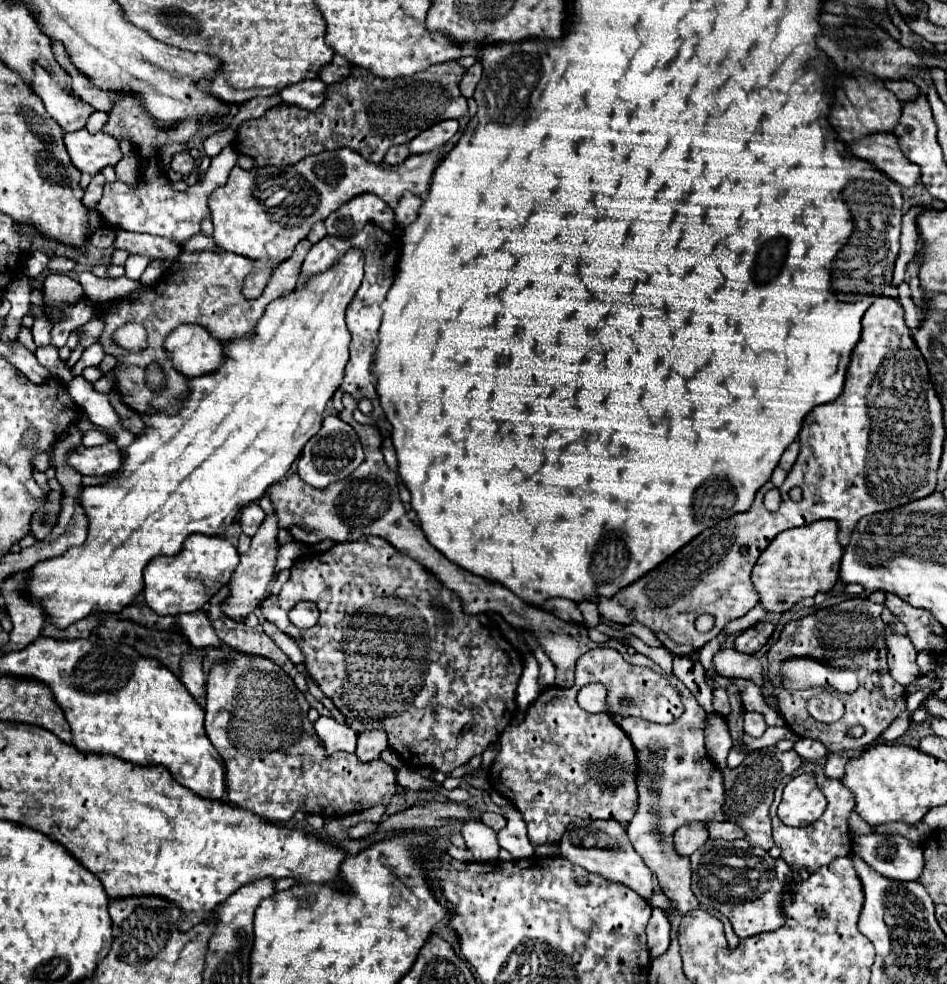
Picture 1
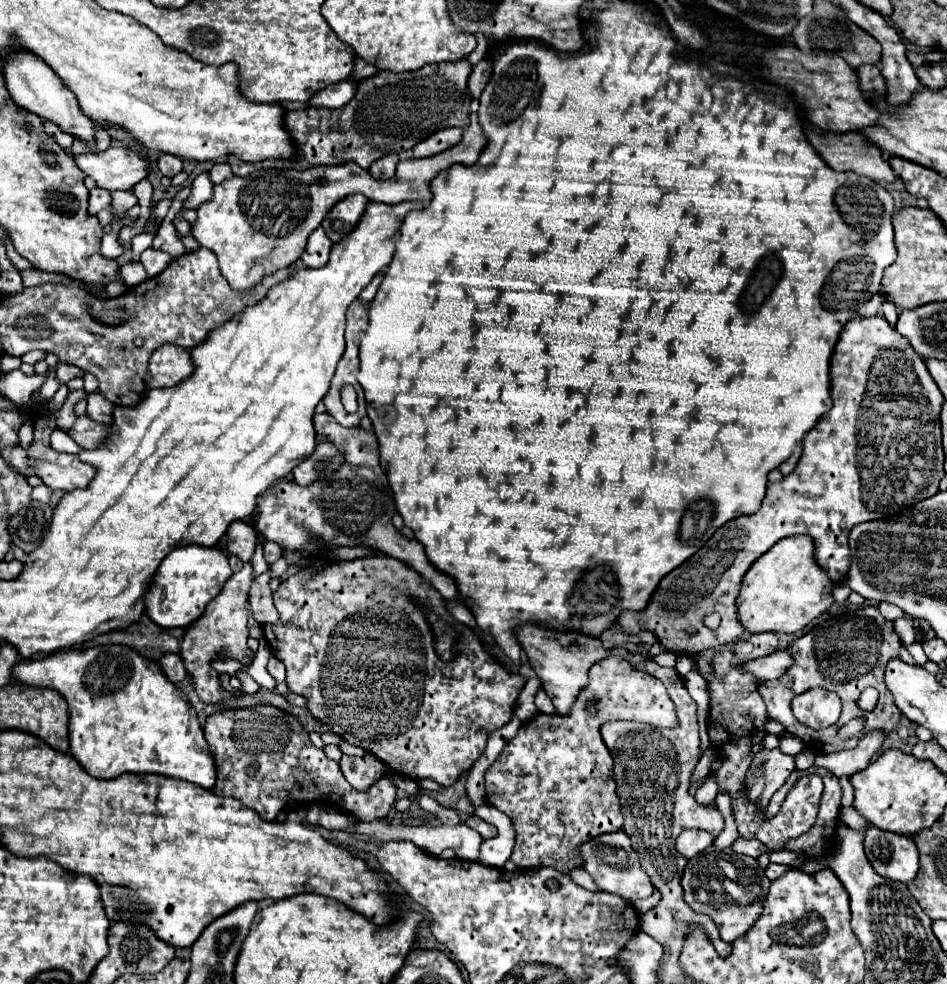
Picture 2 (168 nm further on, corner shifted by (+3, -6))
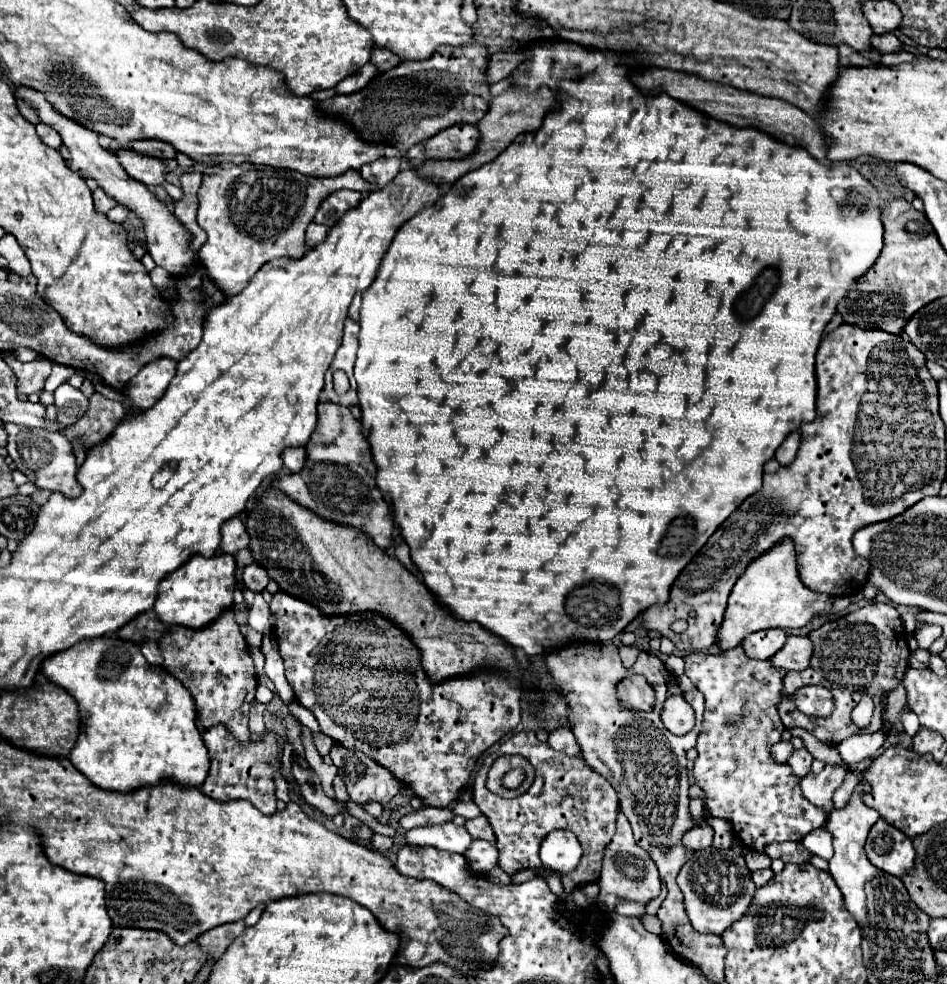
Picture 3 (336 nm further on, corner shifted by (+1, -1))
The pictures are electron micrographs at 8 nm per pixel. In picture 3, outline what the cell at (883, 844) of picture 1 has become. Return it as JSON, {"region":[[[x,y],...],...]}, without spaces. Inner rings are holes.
{"region":[[[883,819],[871,827],[865,851],[875,867],[895,877],[903,877],[915,867],[915,849],[911,839]]]}

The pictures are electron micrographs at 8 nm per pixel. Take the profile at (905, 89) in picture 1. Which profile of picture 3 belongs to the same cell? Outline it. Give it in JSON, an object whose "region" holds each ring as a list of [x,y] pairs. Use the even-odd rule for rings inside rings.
{"region":[[[843,45],[839,47],[839,57],[841,57],[841,67],[865,67],[871,65],[871,61],[863,55],[859,55],[857,51],[851,51],[851,47]]]}

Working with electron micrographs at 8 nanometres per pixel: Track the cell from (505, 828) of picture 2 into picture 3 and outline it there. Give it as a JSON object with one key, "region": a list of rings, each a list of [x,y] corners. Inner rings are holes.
{"region":[[[473,841],[471,847],[467,849],[465,857],[467,857],[467,863],[469,863],[469,867],[473,871],[489,873],[491,869],[497,867],[499,851],[497,851],[497,845],[495,843],[489,843],[489,841]]]}

